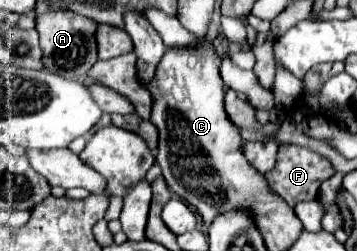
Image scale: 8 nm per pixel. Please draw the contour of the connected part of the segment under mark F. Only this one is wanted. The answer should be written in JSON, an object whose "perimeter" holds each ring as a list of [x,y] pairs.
{"perimeter":[[[289,144],[289,146],[279,148],[275,170],[271,170],[271,174],[267,174],[265,178],[267,178],[269,190],[275,192],[277,196],[281,196],[291,208],[295,208],[295,204],[299,204],[303,200],[315,200],[321,182],[331,178],[333,174],[335,174],[335,168],[331,166],[331,162],[325,156],[313,152],[305,146]]]}

